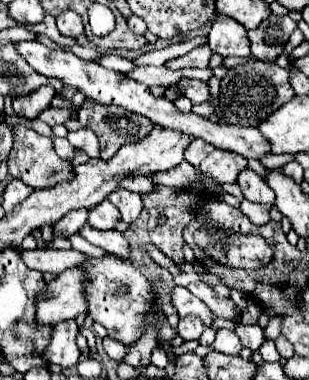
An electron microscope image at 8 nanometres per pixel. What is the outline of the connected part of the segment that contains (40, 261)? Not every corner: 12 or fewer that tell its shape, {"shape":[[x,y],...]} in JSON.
{"shape":[[57,249],[21,251],[27,267],[63,273],[89,255]]}

